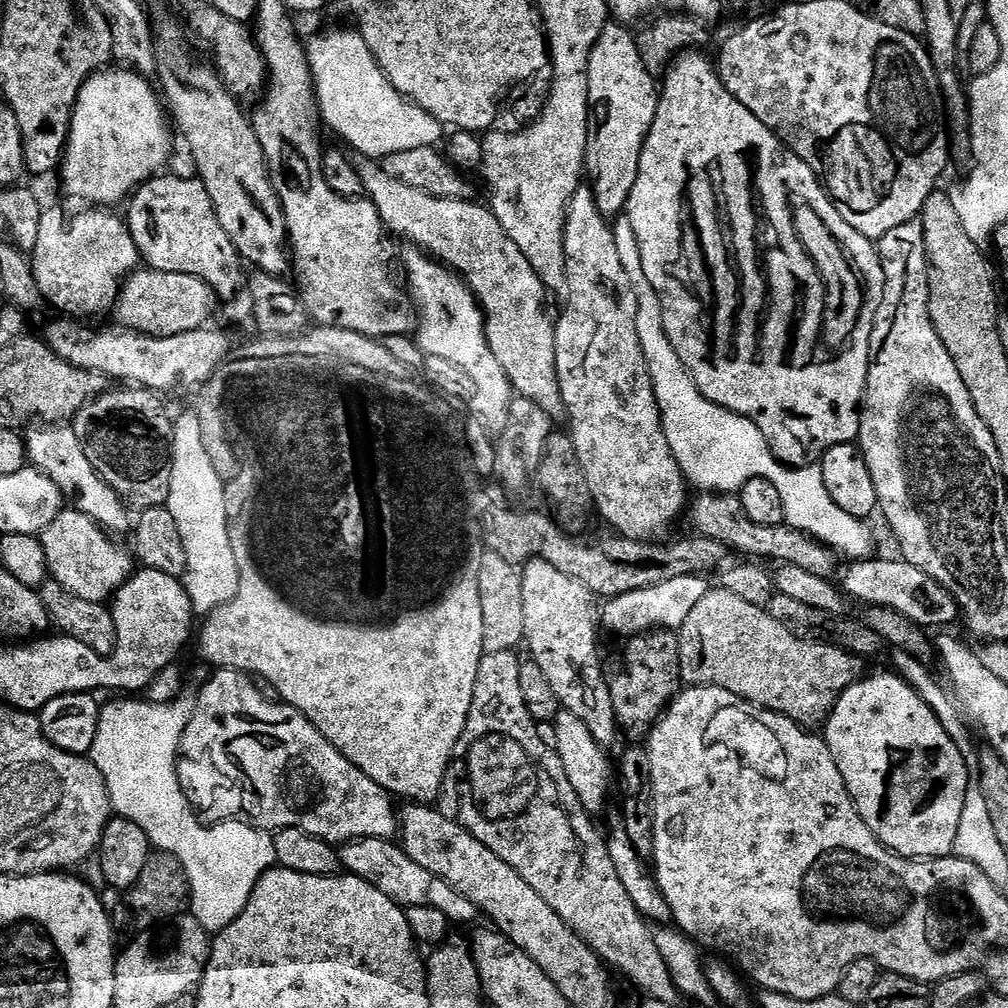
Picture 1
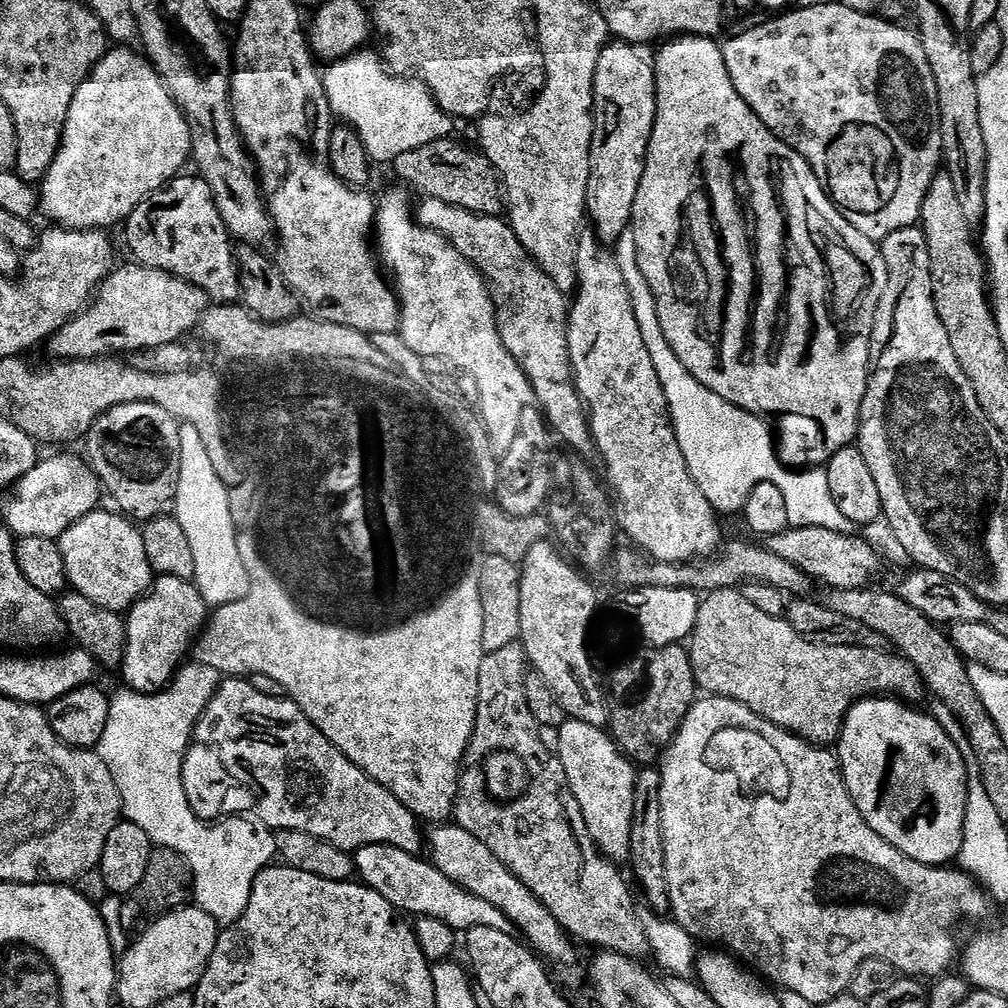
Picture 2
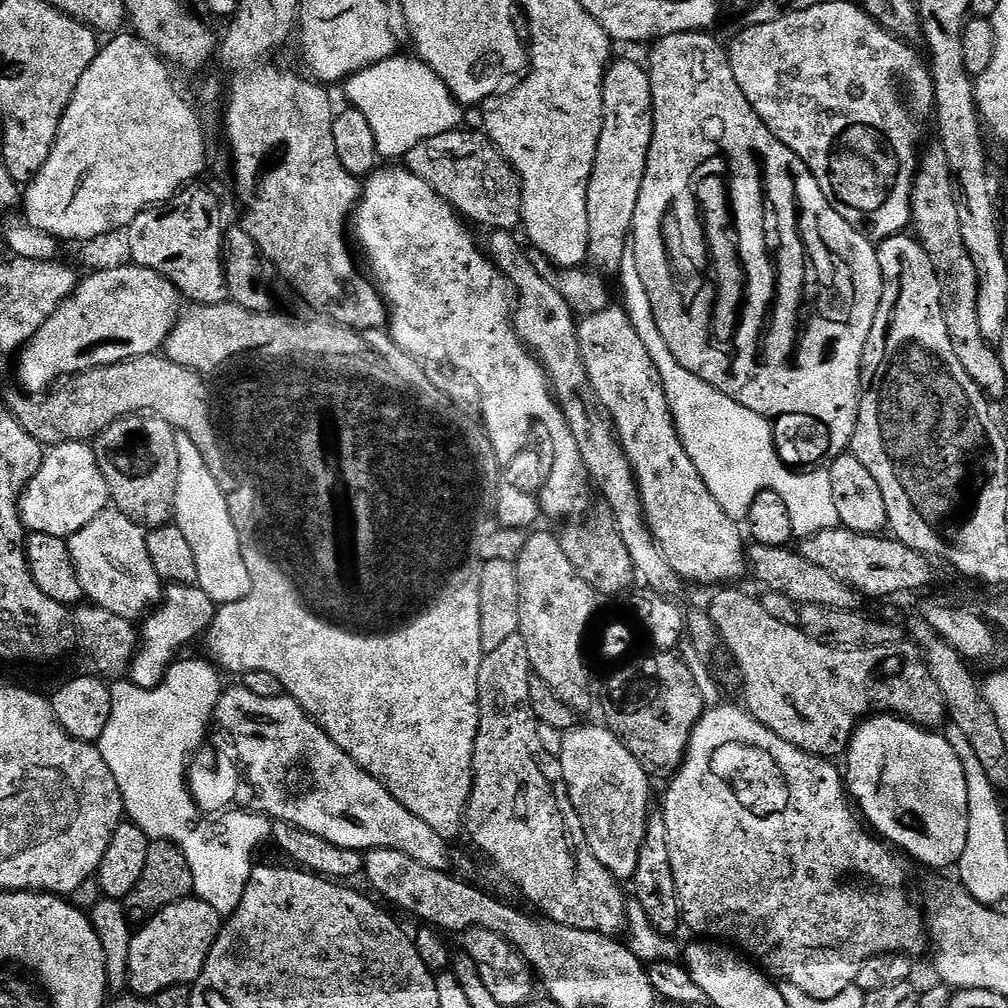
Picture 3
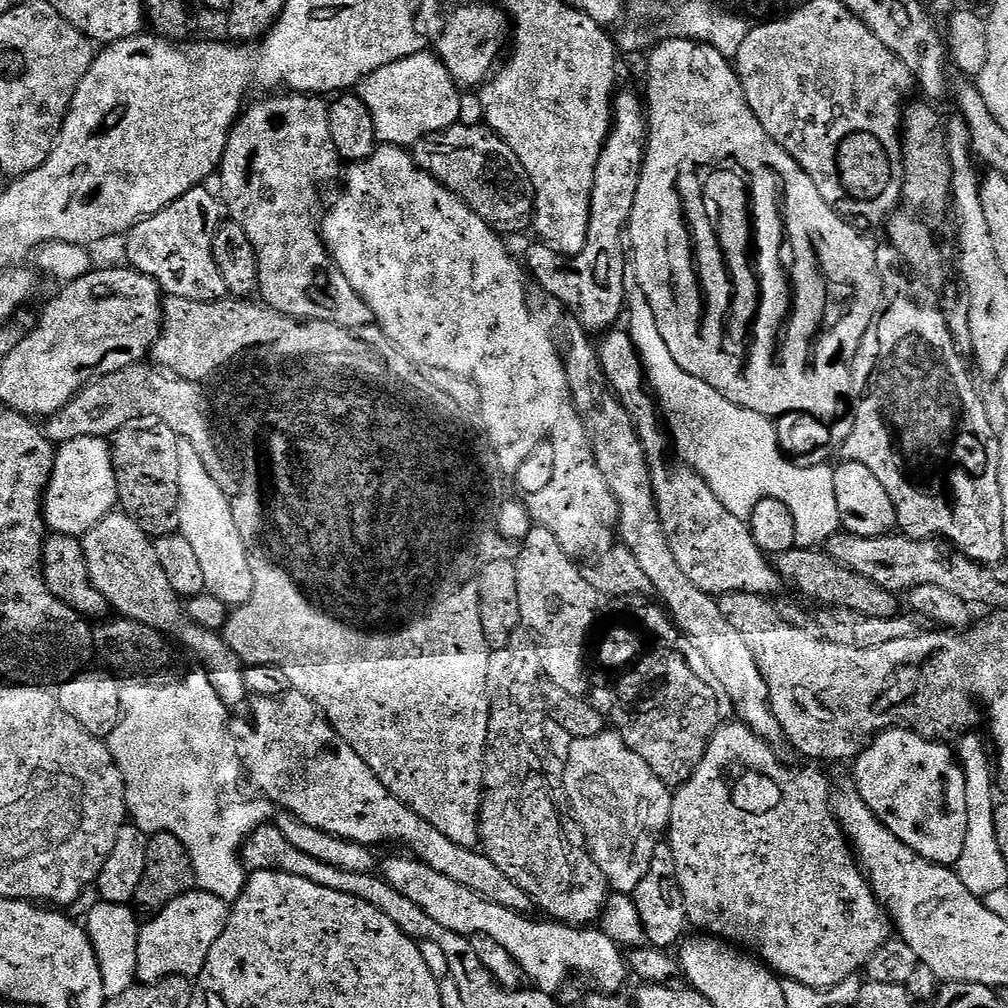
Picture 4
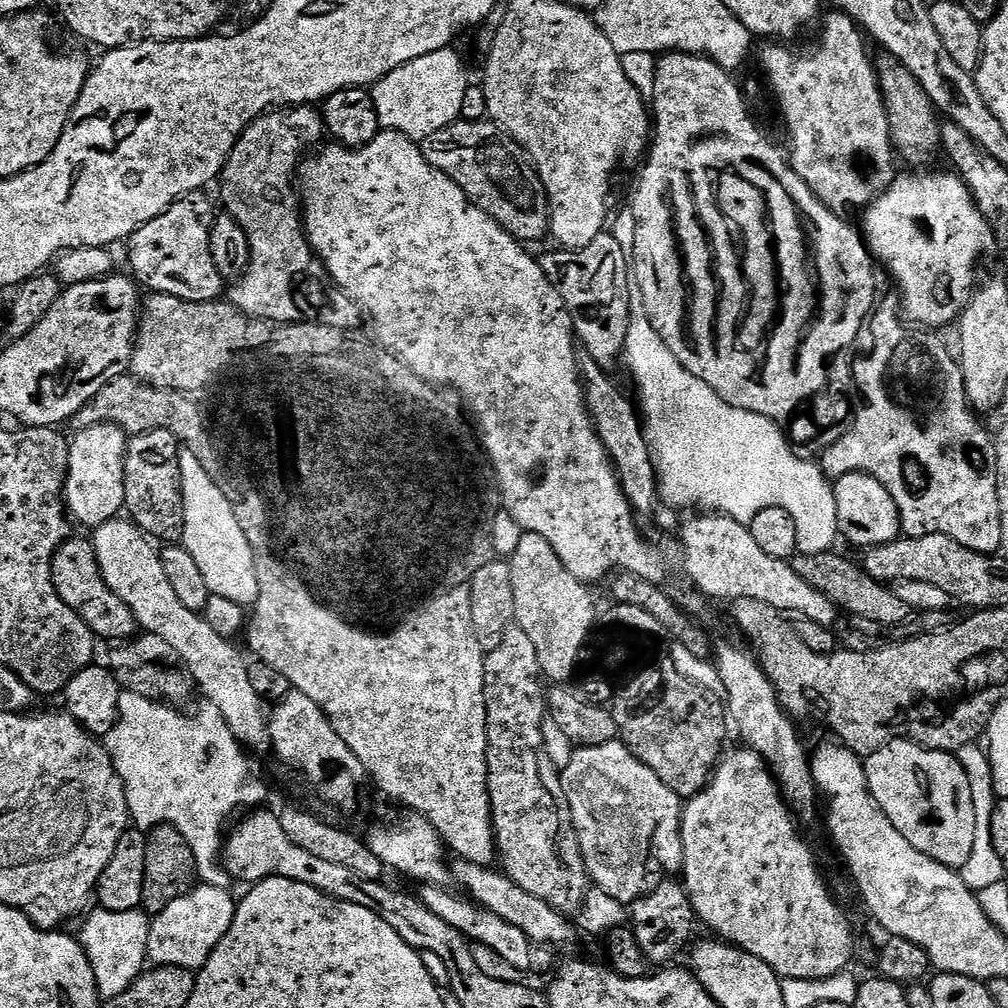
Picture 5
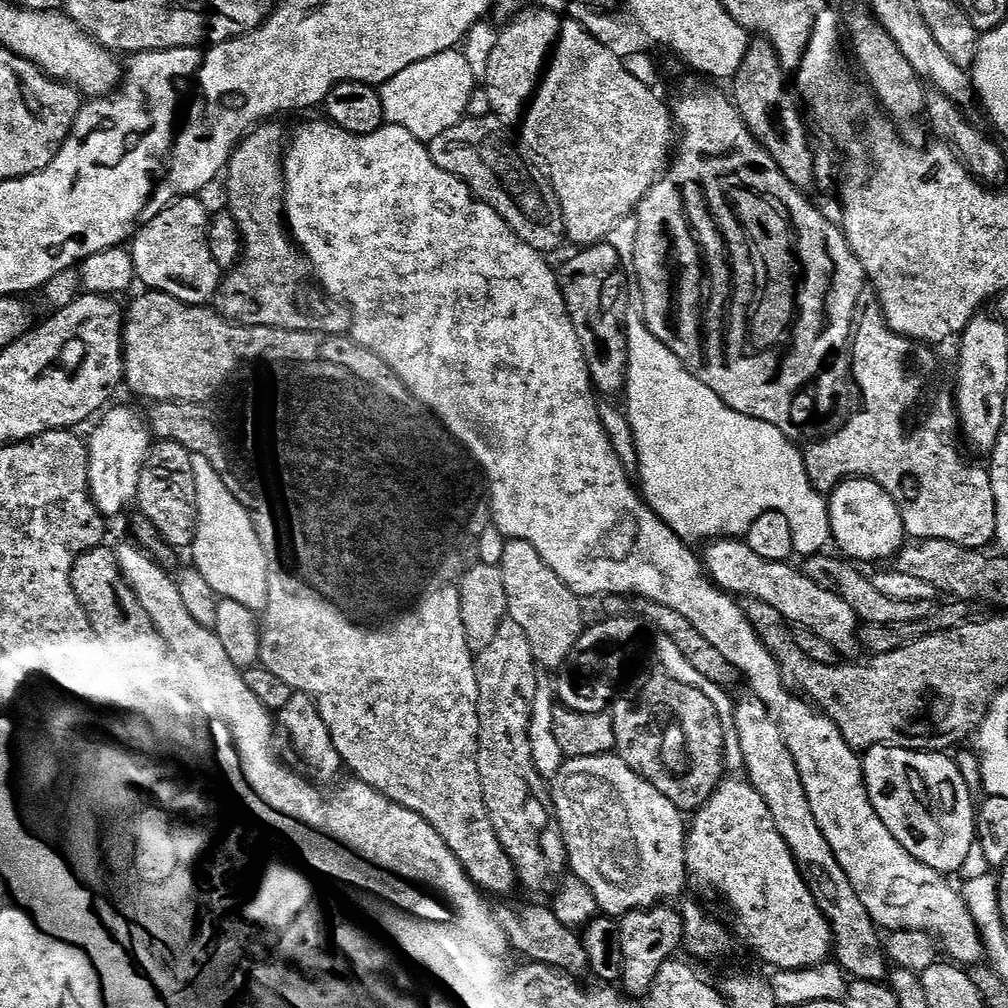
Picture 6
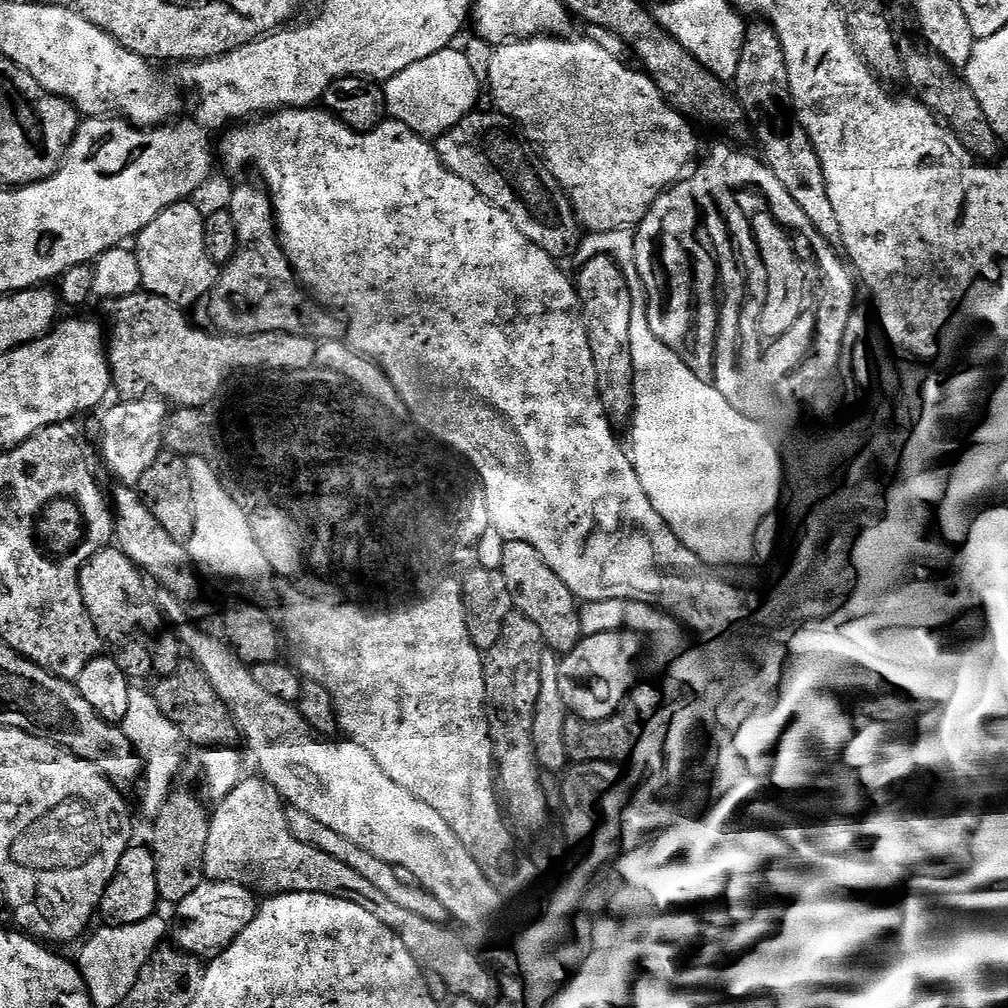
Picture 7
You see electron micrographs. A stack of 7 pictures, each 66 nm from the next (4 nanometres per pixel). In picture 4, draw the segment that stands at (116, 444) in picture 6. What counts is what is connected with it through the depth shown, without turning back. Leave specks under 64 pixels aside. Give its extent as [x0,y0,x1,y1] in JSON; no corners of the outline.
[42,436,118,538]

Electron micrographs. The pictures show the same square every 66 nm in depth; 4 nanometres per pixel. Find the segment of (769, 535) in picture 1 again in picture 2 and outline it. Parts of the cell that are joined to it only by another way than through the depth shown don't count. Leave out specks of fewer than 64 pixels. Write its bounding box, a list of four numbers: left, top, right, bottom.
[766,526,880,590]

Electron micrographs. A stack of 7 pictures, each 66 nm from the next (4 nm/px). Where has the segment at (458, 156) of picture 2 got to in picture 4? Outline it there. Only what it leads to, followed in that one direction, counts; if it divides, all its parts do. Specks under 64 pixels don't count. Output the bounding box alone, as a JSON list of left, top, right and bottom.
[411,122,534,234]

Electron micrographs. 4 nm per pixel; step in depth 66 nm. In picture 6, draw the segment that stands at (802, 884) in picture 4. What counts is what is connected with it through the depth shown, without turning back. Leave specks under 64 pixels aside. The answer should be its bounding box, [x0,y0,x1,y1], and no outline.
[688,779,834,970]

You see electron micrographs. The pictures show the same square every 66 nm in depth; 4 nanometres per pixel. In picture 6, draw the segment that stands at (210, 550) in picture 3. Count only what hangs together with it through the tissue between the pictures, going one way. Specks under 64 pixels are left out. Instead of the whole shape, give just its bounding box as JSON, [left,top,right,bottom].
[190,456,268,613]

